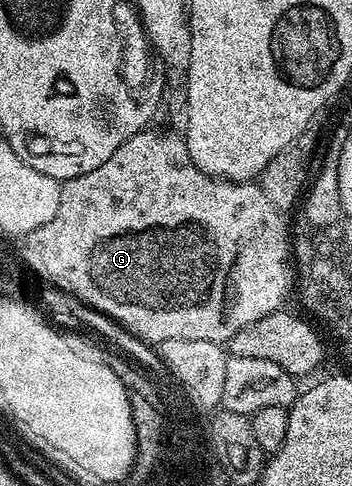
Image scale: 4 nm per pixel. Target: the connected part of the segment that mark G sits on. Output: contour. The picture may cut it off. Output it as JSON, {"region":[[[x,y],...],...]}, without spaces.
{"region":[[[146,127],[141,132],[131,135],[131,139],[127,139],[117,148],[115,155],[111,155],[111,159],[107,159],[107,163],[102,163],[100,167],[95,167],[95,171],[87,171],[87,175],[76,177],[75,179],[67,179],[60,182],[61,194],[59,195],[59,207],[55,211],[55,215],[47,223],[43,223],[43,227],[39,227],[35,231],[24,234],[20,238],[21,251],[19,250],[19,261],[23,263],[37,277],[42,277],[43,282],[48,283],[56,289],[61,289],[65,293],[76,297],[84,302],[90,308],[105,314],[112,321],[116,321],[122,328],[129,333],[133,333],[139,340],[148,343],[160,343],[167,339],[207,339],[218,343],[227,343],[239,331],[243,331],[243,327],[247,327],[251,323],[255,323],[259,319],[263,319],[267,315],[278,312],[282,308],[281,305],[288,299],[289,293],[295,289],[295,266],[291,260],[291,229],[287,224],[285,226],[286,214],[277,209],[275,203],[271,201],[264,193],[260,184],[250,183],[248,181],[226,181],[223,177],[211,177],[204,173],[199,167],[195,167],[195,163],[191,159],[191,155],[187,151],[187,143],[184,136],[180,132],[177,133],[156,133],[153,127]]]}

